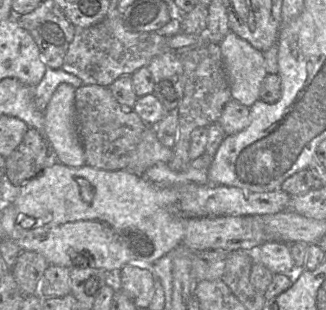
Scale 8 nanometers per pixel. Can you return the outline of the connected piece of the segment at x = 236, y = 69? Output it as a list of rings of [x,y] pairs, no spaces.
[[[229,32],[223,38],[220,42],[220,48],[231,98],[250,108],[260,99],[261,86],[267,75],[264,54],[233,32]]]

